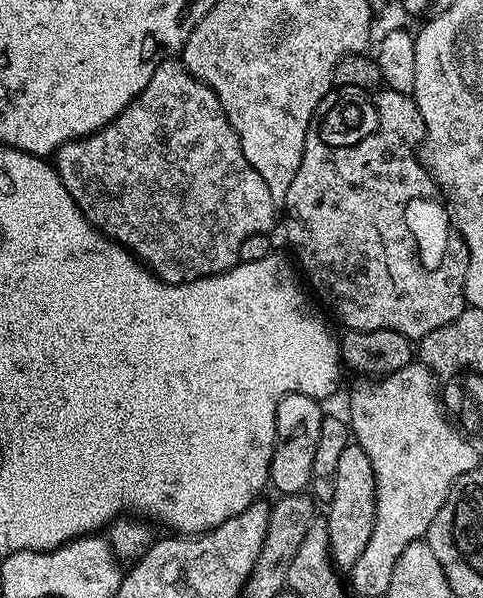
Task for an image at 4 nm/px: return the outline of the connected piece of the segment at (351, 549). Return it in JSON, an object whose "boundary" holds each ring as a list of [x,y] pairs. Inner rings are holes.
{"boundary":[[[351,442],[344,449],[340,462],[336,464],[334,478],[334,496],[328,504],[328,513],[324,518],[328,537],[330,538],[330,558],[339,569],[349,569],[356,565],[356,557],[364,553],[364,545],[368,545],[368,537],[372,537],[372,525],[376,513],[374,500],[374,474],[372,461],[368,461],[368,453]]]}

